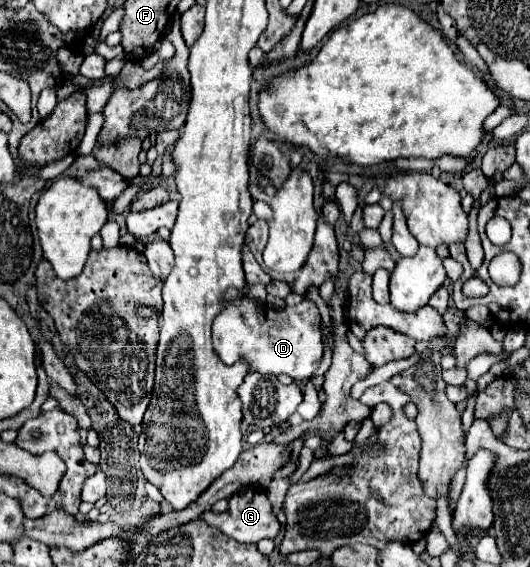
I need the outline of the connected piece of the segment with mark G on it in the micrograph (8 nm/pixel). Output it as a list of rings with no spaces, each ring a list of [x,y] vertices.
[[[245,489],[231,495],[225,513],[207,511],[203,513],[203,521],[241,543],[257,543],[265,537],[273,539],[281,527],[271,515],[271,505],[263,489]]]

